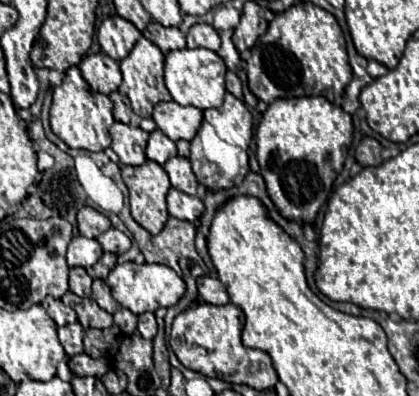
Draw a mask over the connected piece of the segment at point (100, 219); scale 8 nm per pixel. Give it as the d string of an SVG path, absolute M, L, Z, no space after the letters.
M84 206L78 212L78 230L80 230L82 236L98 238L108 228L110 228L110 220L102 212L98 212L94 208L88 208L88 206Z

